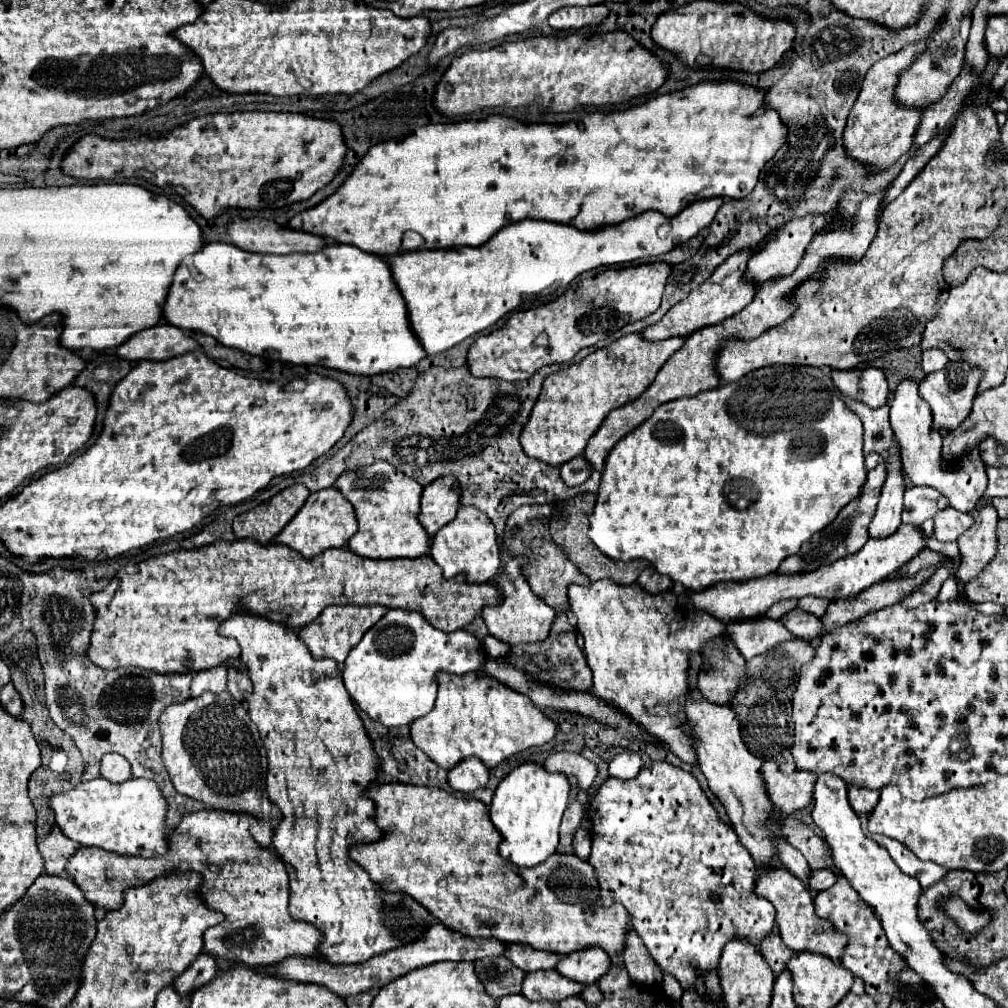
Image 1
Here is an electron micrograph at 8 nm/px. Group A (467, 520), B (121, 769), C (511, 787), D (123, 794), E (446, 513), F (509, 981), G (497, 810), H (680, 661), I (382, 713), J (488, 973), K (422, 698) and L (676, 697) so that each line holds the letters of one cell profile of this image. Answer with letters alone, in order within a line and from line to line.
A
B
C G
D
E
F J
H L
I K

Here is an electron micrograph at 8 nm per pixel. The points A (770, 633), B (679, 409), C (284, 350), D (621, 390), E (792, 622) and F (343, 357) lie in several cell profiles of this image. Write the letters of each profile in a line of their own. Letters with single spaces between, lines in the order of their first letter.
A
B
C F
D
E

